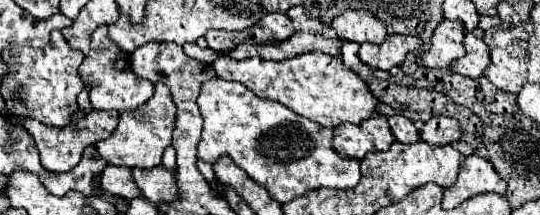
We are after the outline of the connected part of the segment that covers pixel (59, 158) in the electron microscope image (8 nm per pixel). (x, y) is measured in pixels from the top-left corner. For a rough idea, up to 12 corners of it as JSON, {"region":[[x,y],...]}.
{"region":[[92,110],[62,129],[24,119],[44,169],[66,173],[108,139],[120,113]]}

